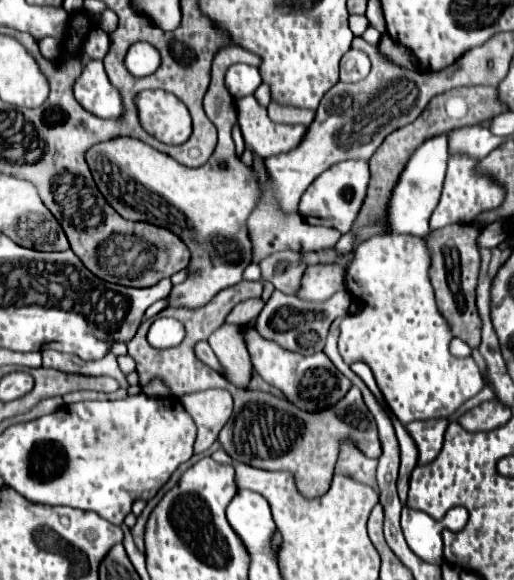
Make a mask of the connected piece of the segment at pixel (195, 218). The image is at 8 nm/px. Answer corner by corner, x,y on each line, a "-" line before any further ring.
238,45
220,49
211,67
211,81
206,93
208,119
218,129
218,145
206,165
190,169
156,151
154,147
132,139
118,137
98,143
88,151
92,177
104,193
108,205
128,221
148,221
152,225
174,231
190,249
188,277
172,287
170,307
196,309
208,303
218,291
242,281
244,269
252,263
252,241
248,235
248,217
268,187
258,183
252,167
244,165
236,155
232,141
232,125
236,123
234,97
224,89
224,73
230,65
245,63
259,66
262,59

